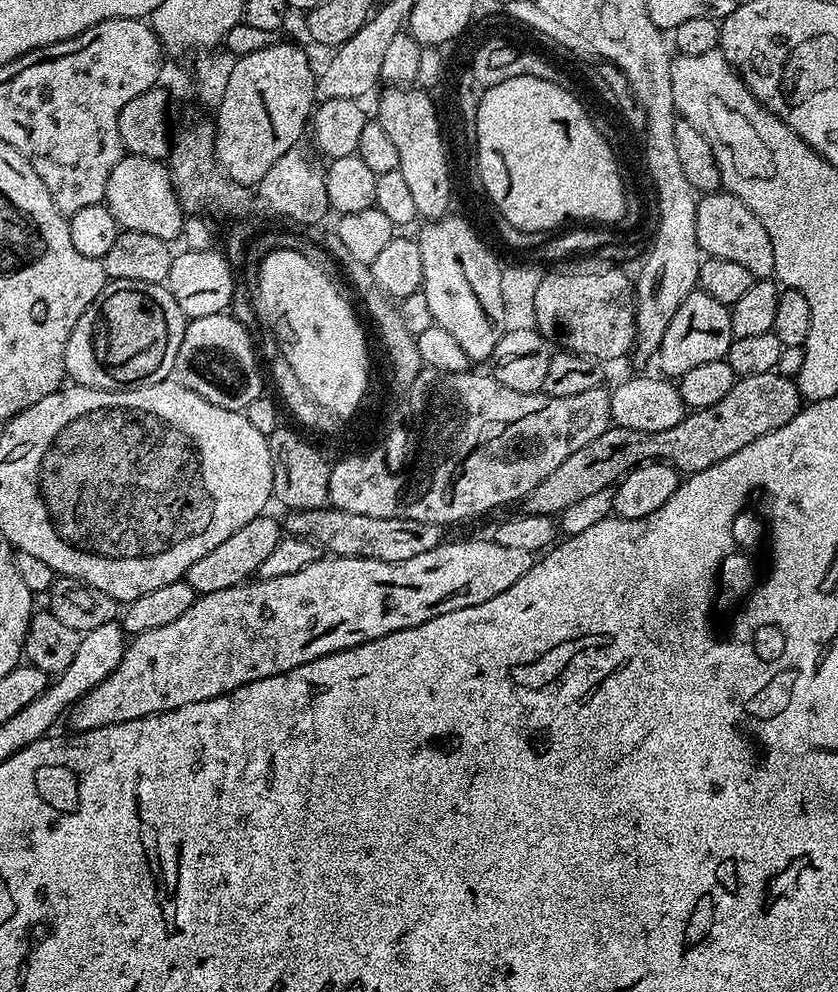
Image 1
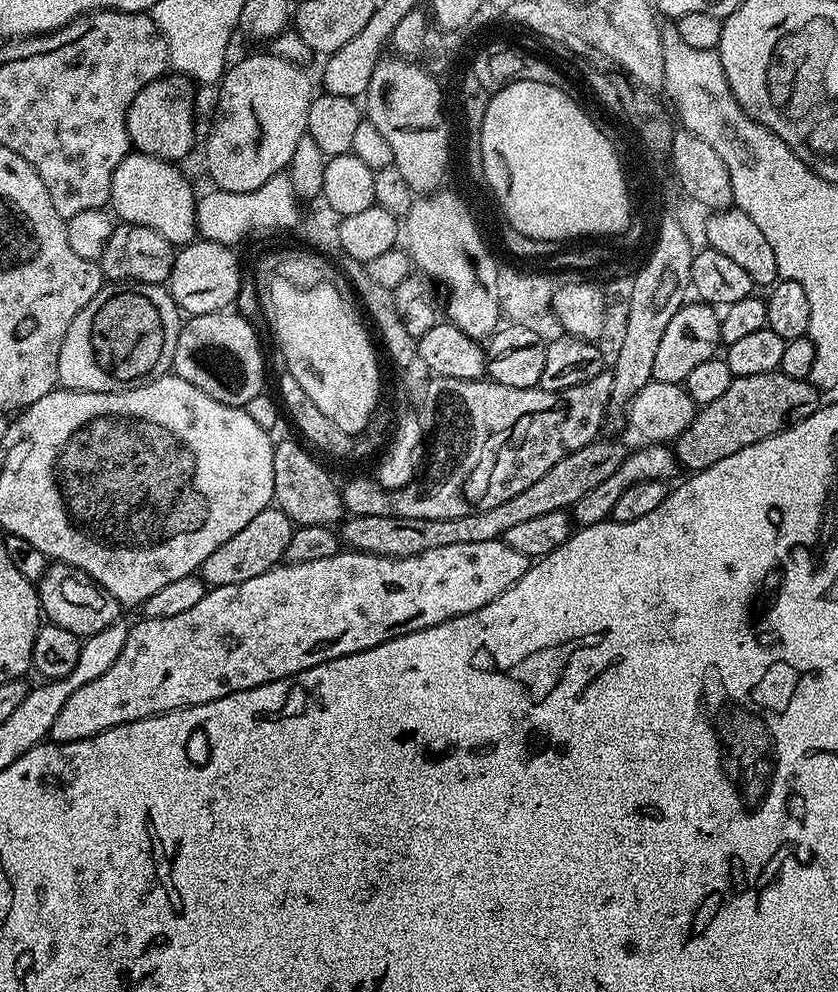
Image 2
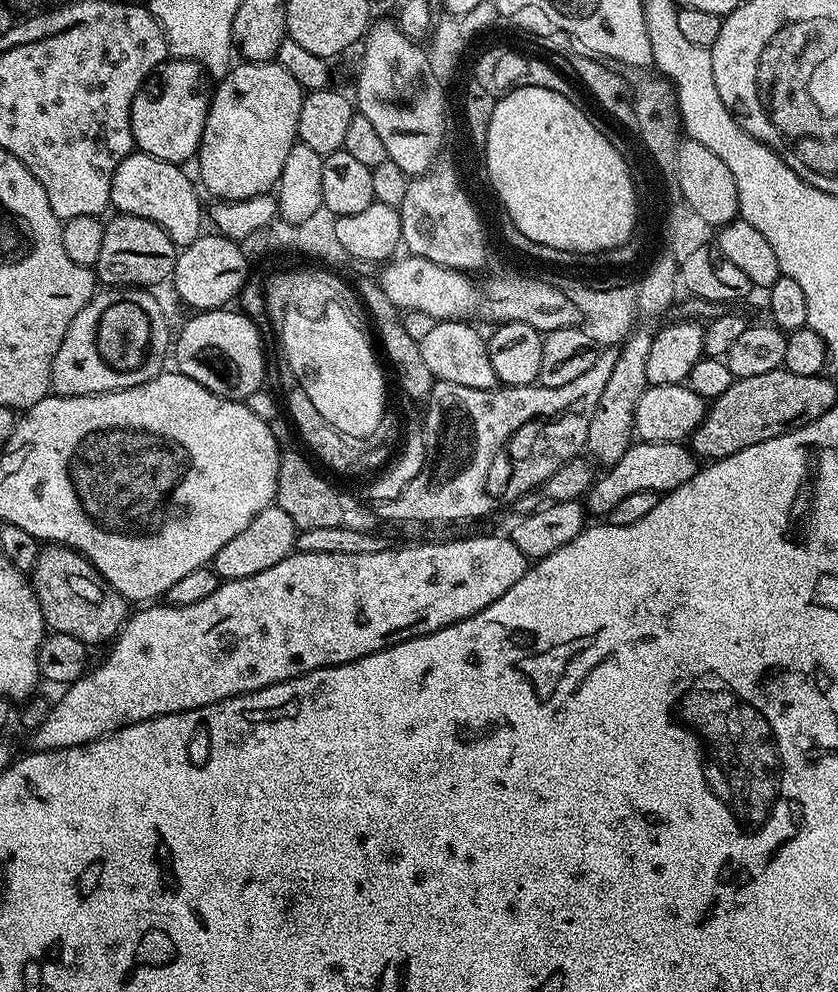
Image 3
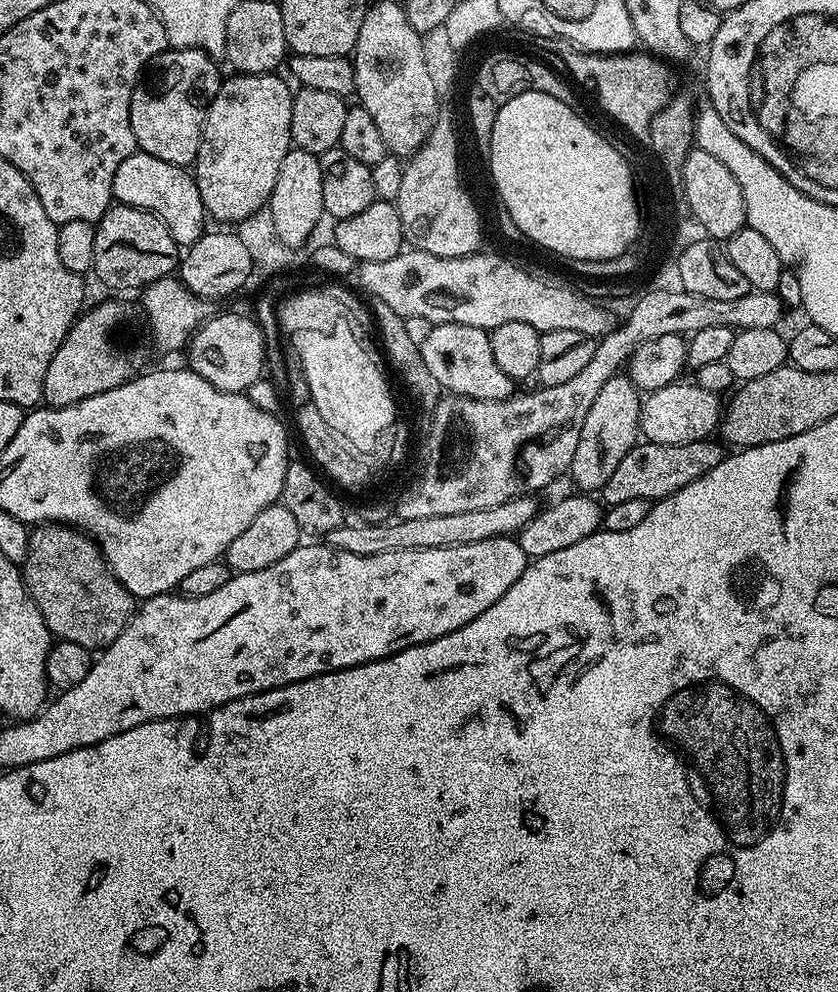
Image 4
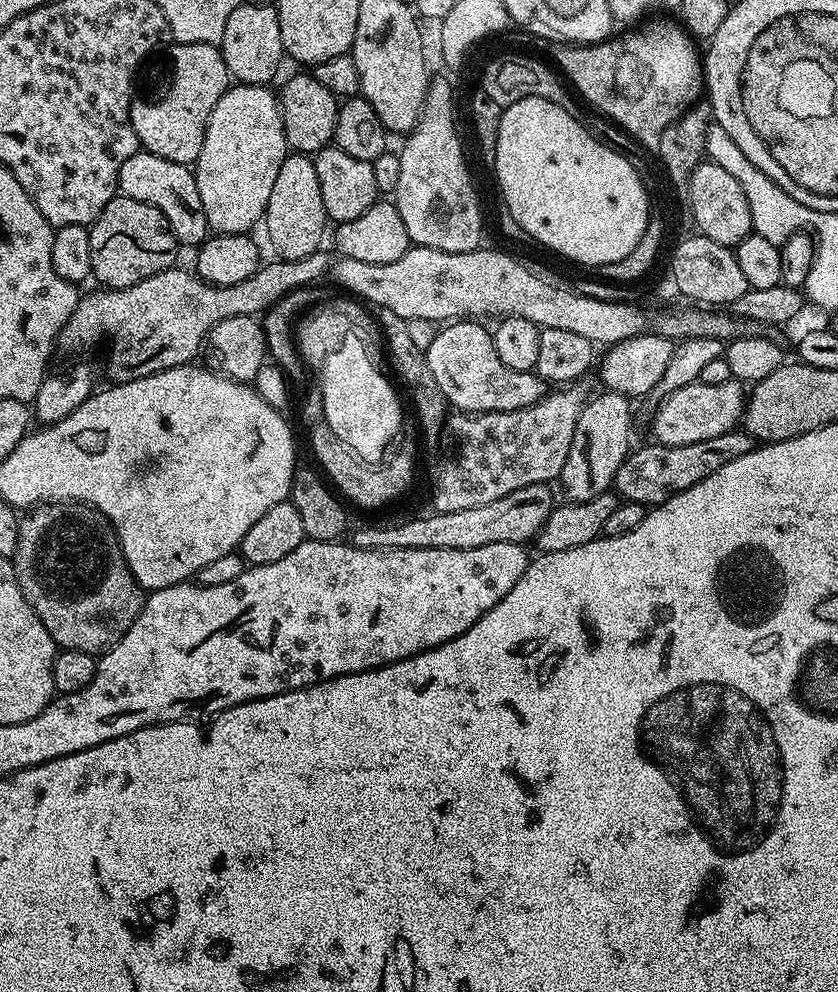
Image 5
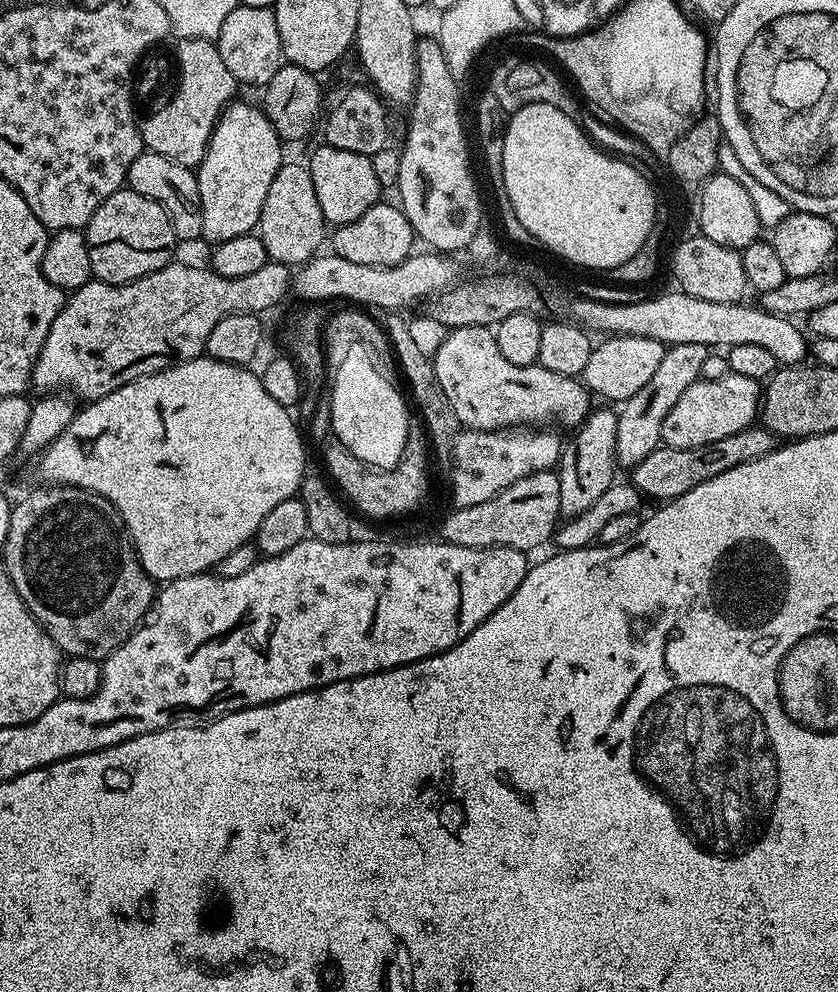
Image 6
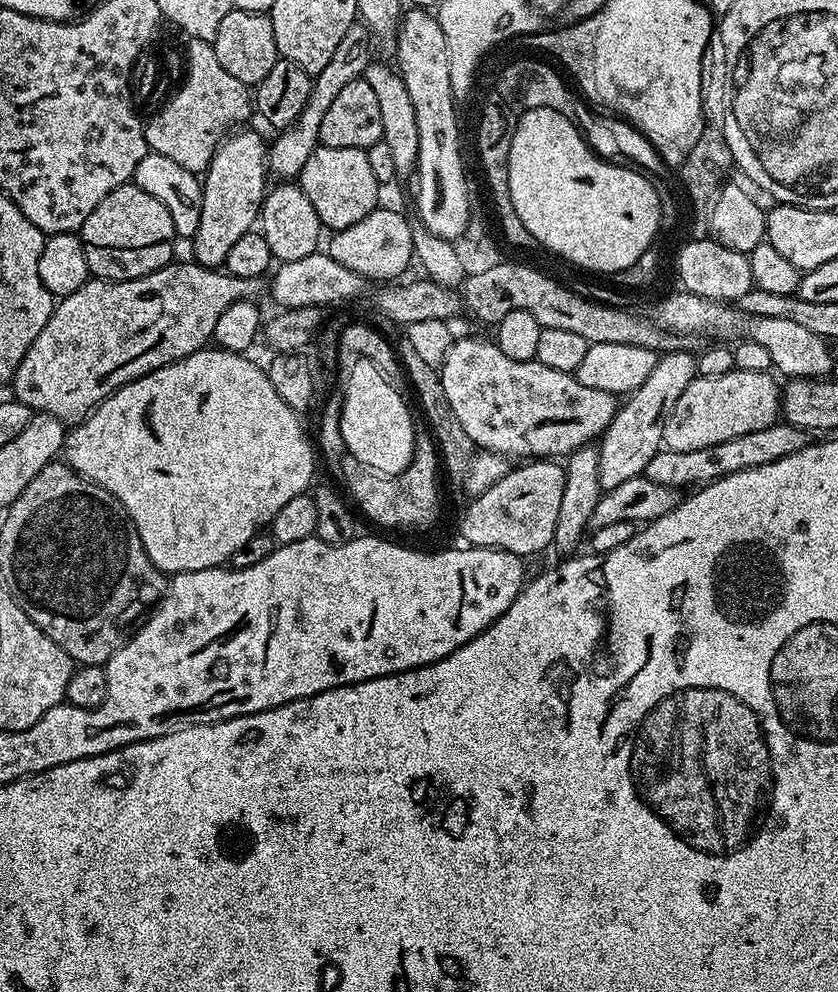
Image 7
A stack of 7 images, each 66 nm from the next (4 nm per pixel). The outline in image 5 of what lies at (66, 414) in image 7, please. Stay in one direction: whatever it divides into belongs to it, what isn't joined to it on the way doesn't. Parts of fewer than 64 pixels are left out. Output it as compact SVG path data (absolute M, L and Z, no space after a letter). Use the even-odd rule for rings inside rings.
M321 248L303 259L283 260L276 258L267 261L249 279L235 283L234 286L214 287L201 280L199 276L180 269L180 266L173 266L142 282L135 283L130 288L99 289L100 292L83 295L74 314L71 315L61 332L61 345L70 348L80 348L92 342L108 339L111 342L108 352L108 372L112 380L117 383L124 383L128 380L137 380L140 377L149 376L151 373L161 372L164 369L185 367L189 365L195 355L201 353L209 330L219 321L228 317L255 316L266 312L268 307L280 300L286 293L294 289L313 285L323 275L331 273L335 264L335 255L326 248Z

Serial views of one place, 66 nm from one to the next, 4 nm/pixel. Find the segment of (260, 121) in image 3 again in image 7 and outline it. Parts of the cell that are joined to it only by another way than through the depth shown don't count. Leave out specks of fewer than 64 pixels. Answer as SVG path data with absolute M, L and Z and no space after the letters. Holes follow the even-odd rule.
M239 132L229 135L216 149L214 158L208 163L208 171L202 176L202 222L198 222L196 235L190 240L192 256L202 267L219 269L226 254L230 254L234 247L234 242L238 242L242 234L257 227L261 204L264 203L266 189L269 187L266 140L256 132Z

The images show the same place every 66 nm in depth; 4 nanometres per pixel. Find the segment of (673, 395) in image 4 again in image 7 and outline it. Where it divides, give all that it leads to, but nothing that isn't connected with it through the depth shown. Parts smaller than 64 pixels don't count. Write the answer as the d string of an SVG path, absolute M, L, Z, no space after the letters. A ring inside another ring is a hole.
M735 369L721 376L700 376L682 391L674 408L666 418L663 447L670 450L702 450L702 446L718 446L718 442L730 442L730 438L742 438L750 430L766 430L766 426L777 423L781 415L781 389L776 388L777 377L771 371Z

